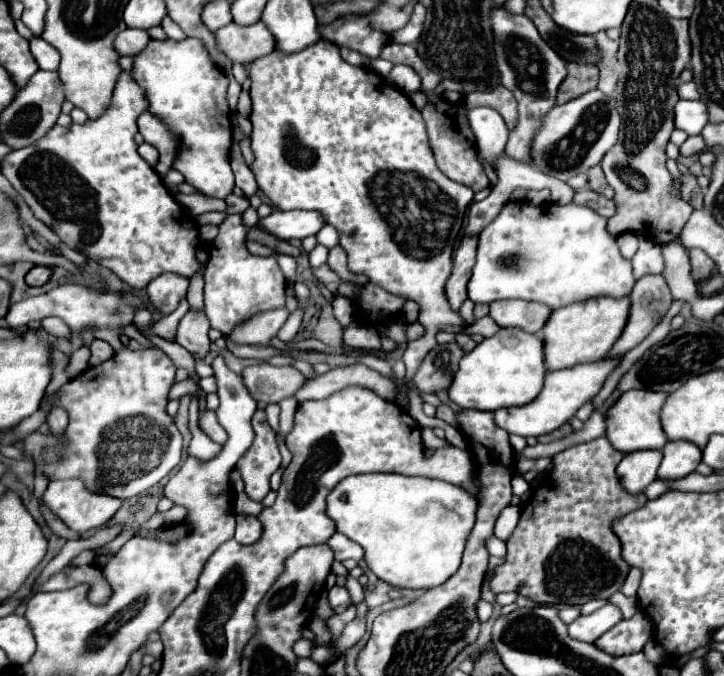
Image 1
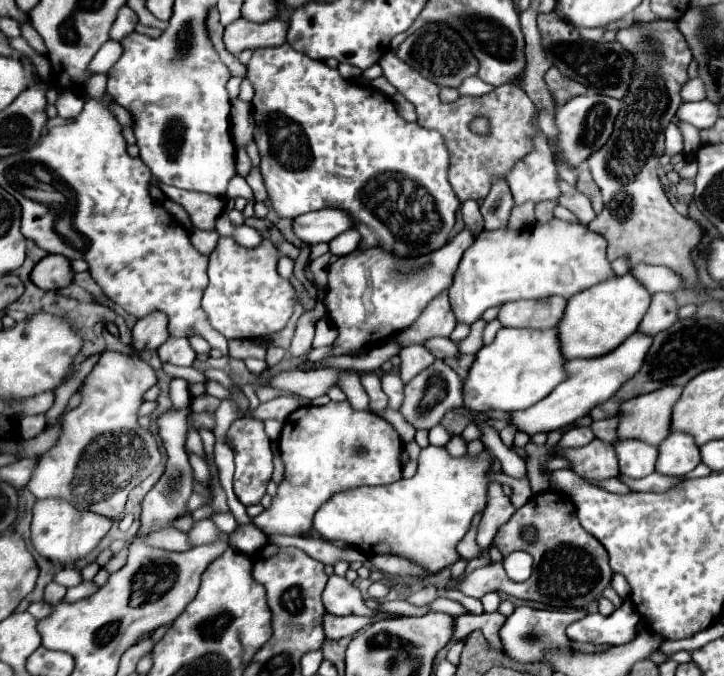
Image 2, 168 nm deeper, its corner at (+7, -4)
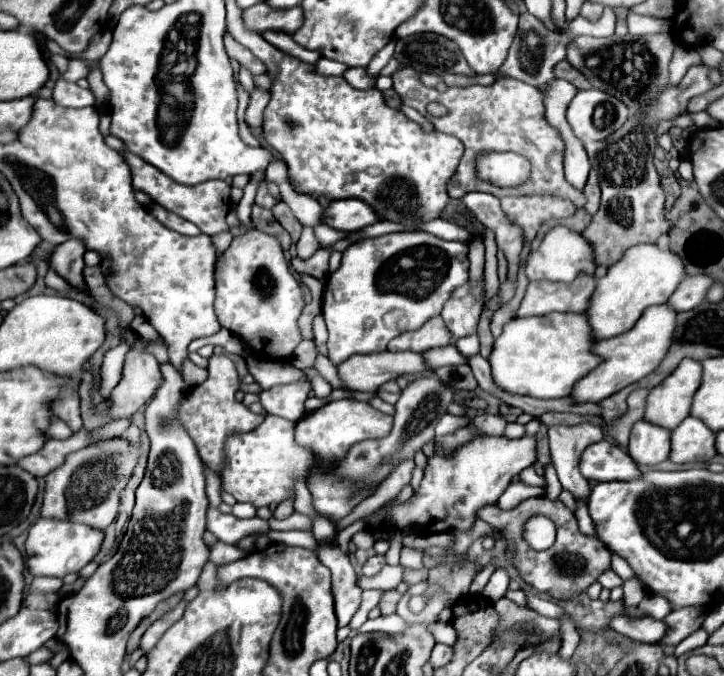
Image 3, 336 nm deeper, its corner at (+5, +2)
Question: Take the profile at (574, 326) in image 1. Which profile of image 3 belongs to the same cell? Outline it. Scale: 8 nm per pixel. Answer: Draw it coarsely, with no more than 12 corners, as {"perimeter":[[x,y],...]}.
{"perimeter":[[634,245],[598,279],[596,341],[634,327],[686,277],[682,259]]}

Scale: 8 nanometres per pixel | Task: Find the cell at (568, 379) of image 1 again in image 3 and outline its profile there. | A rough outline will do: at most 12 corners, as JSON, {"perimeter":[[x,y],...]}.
{"perimeter":[[668,303],[596,341],[604,357],[572,399],[600,403],[660,365],[678,325]]}

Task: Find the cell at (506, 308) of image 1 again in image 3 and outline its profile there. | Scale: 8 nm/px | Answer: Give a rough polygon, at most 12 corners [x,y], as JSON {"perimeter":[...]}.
{"perimeter":[[580,273],[572,283],[534,281],[518,317],[552,311],[582,313],[596,279]]}

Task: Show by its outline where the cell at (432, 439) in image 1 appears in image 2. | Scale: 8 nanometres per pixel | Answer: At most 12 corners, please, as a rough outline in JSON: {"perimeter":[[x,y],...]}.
{"perimeter":[[456,435],[446,443],[452,457],[466,455],[466,441]]}

